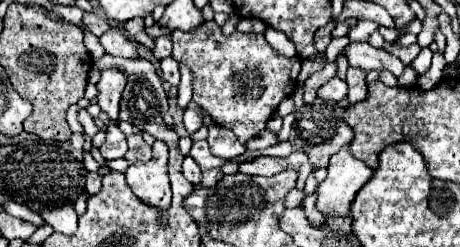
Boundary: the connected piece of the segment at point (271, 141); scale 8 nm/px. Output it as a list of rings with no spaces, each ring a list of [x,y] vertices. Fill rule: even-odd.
[[[263,130],[259,132],[259,136],[255,136],[253,140],[249,140],[245,146],[247,150],[261,150],[261,148],[269,148],[269,146],[275,146],[279,140],[277,140],[277,134],[271,132],[271,130]]]

